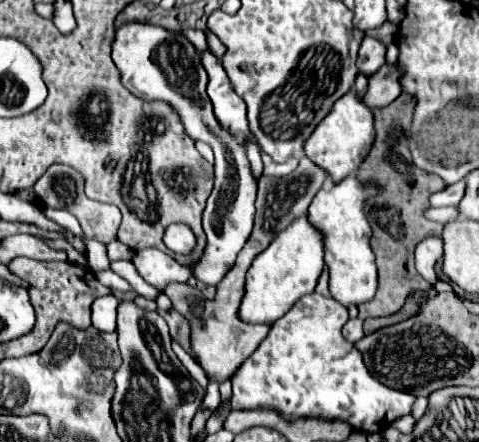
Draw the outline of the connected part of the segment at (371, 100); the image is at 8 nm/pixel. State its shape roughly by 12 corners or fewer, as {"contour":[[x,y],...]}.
{"contour":[[383,64],[367,84],[363,104],[383,108],[399,94],[397,64]]}

